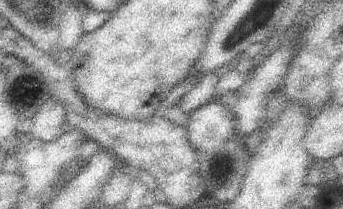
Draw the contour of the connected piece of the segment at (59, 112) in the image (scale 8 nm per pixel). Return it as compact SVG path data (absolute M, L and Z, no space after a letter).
M50 95L46 98L46 102L40 106L36 118L32 121L28 136L45 143L54 142L65 133L62 129L65 122L66 113L62 104Z

